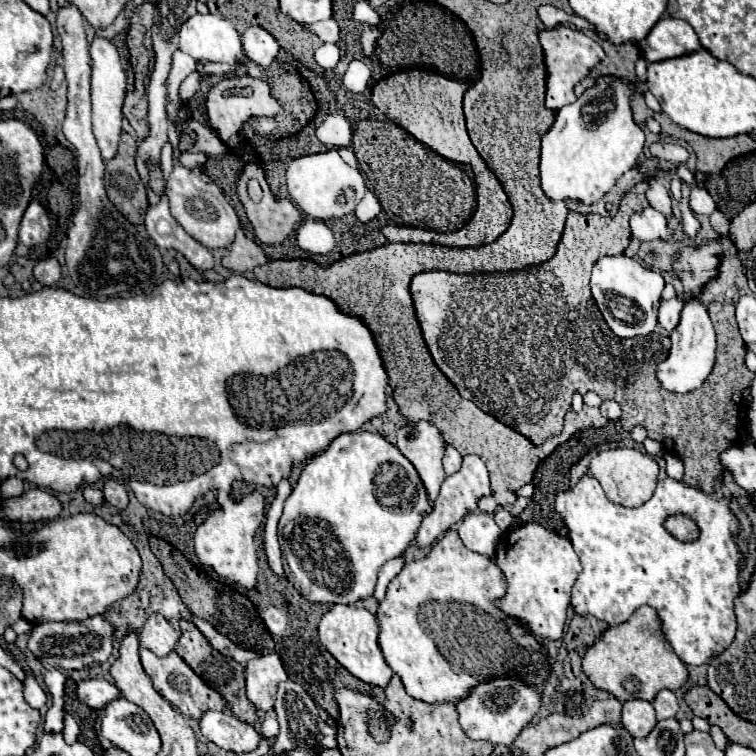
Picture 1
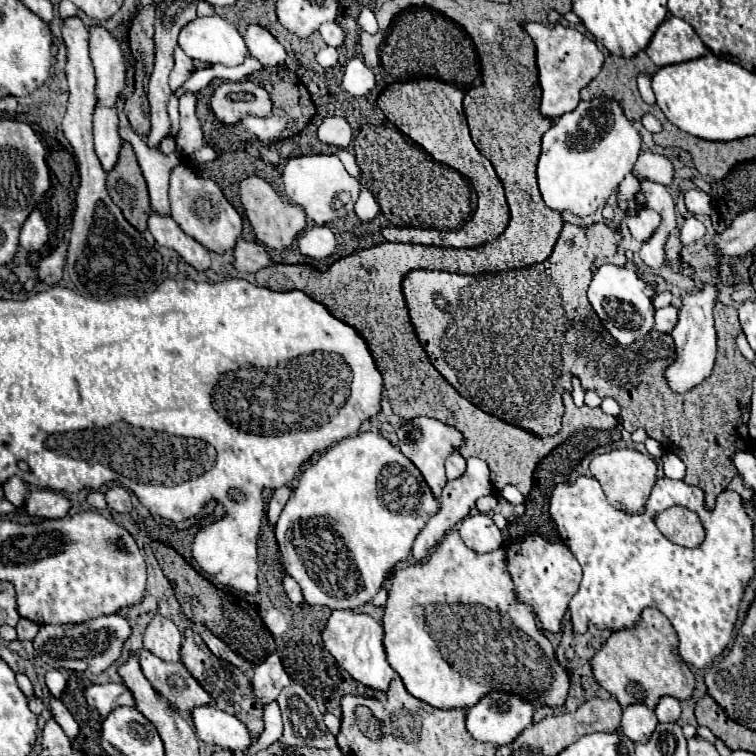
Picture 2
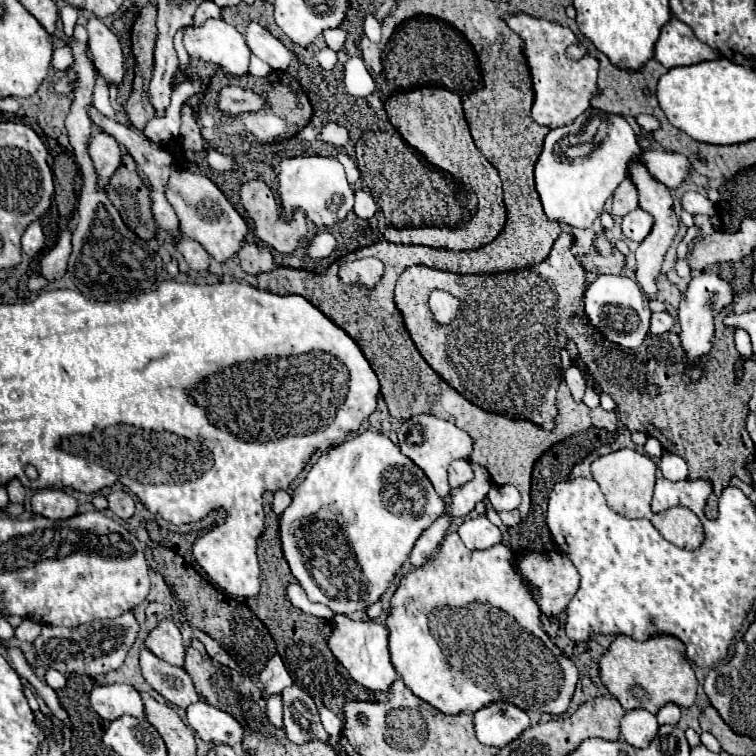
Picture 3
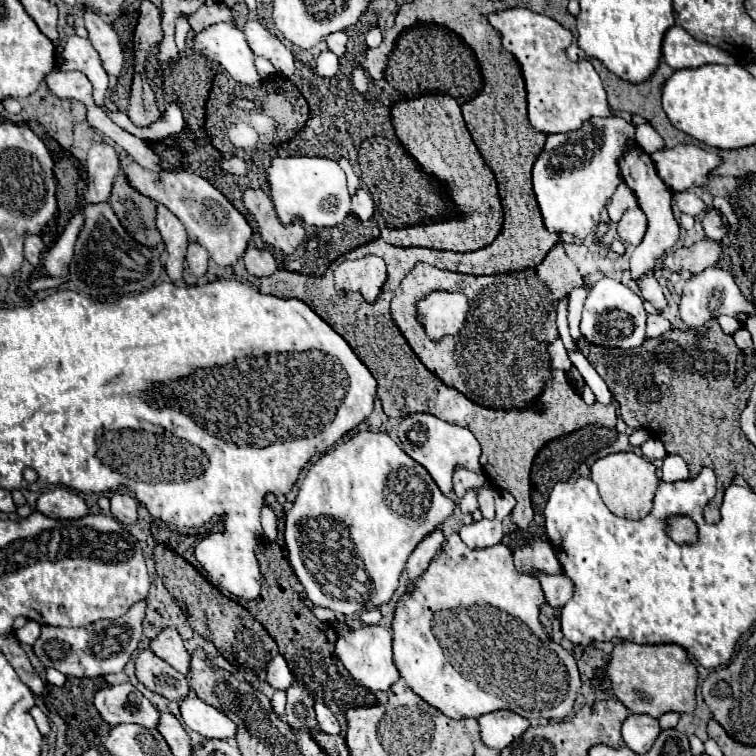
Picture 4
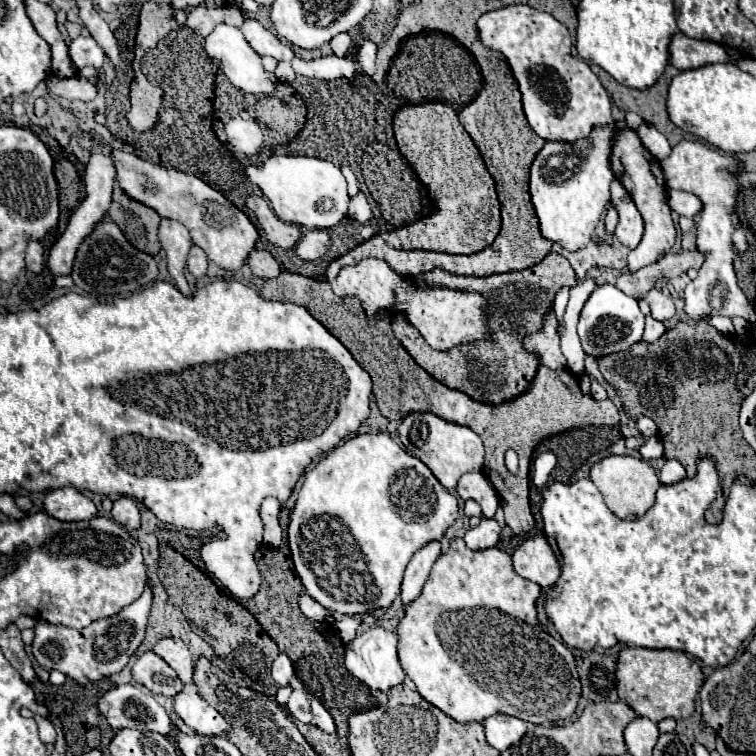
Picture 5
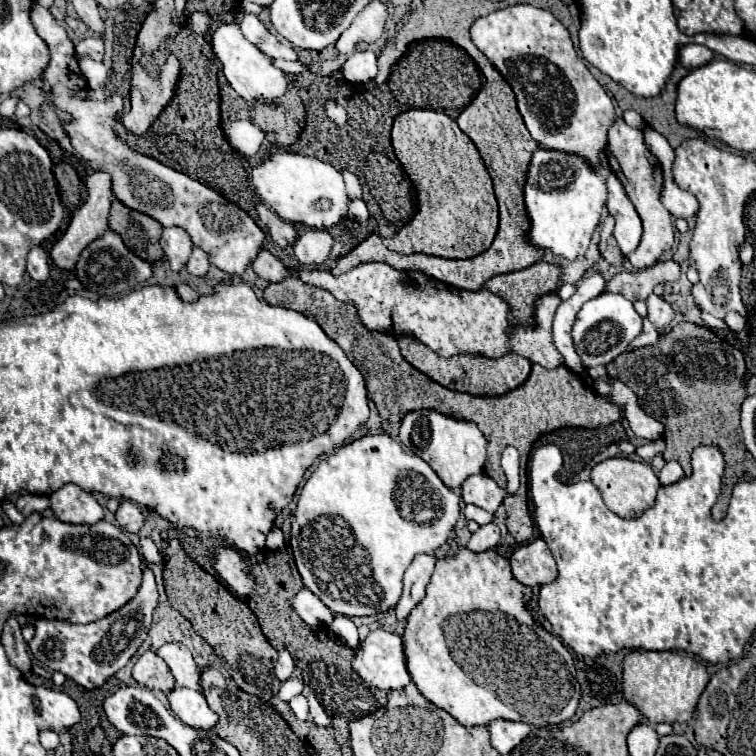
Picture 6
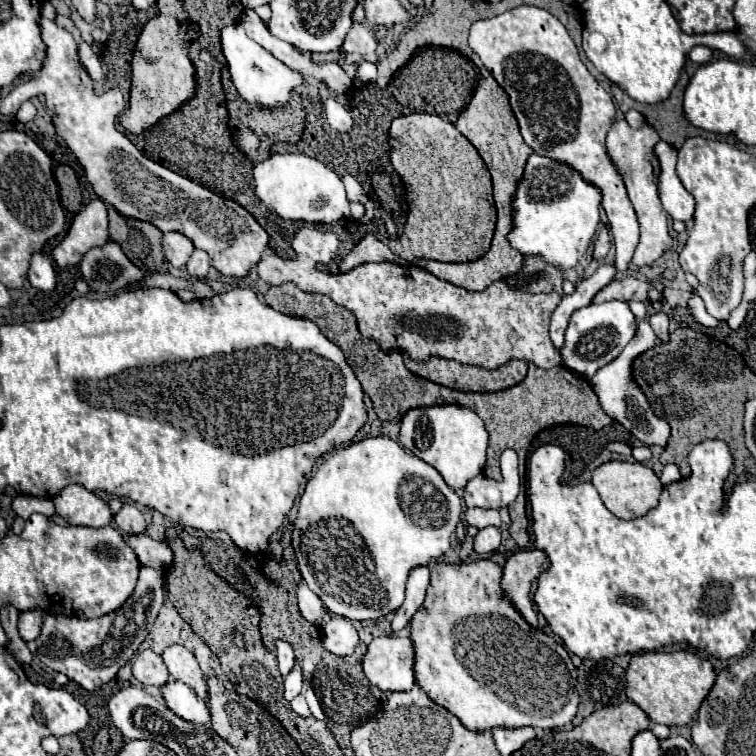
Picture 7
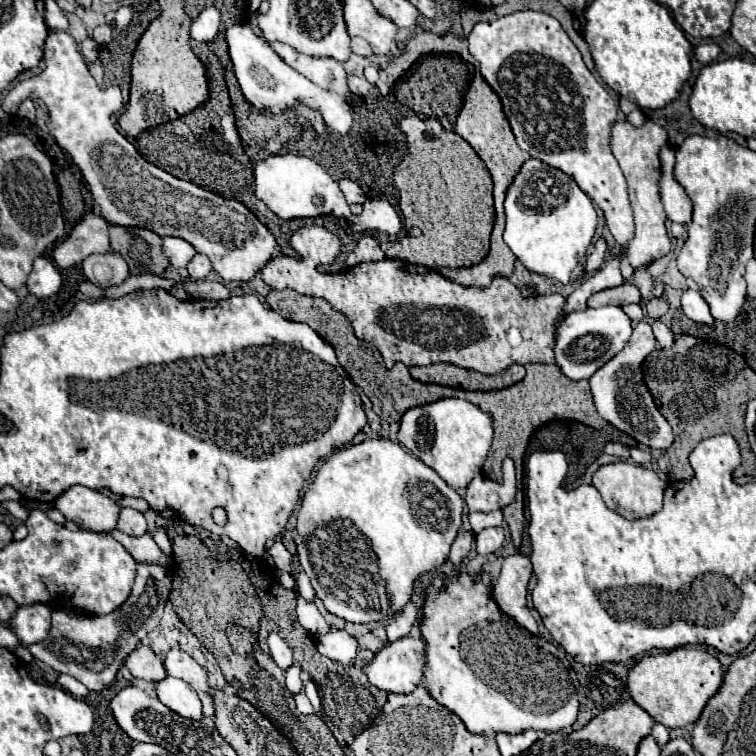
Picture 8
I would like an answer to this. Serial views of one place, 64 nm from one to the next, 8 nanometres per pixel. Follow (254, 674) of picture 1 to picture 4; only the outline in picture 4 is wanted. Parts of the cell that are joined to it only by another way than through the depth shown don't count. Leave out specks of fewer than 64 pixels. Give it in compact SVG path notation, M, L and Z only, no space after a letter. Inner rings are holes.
M276 654L276 656L272 658L272 662L268 664L266 682L268 682L274 690L286 690L286 688L294 682L294 678L292 678L292 674L290 674L290 670L288 670L288 664L286 664L286 660L284 660L280 654Z

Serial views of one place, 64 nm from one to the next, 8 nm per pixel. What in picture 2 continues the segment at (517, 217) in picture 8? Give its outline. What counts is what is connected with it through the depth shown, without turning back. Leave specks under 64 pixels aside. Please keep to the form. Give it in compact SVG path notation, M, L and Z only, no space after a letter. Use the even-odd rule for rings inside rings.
M598 96L594 100L582 100L574 112L562 114L554 120L552 128L542 136L542 154L538 160L538 188L548 208L552 210L570 210L578 216L592 214L598 206L606 204L608 196L618 188L626 174L632 172L632 166L640 154L642 138L632 122L622 112L620 104L606 96Z

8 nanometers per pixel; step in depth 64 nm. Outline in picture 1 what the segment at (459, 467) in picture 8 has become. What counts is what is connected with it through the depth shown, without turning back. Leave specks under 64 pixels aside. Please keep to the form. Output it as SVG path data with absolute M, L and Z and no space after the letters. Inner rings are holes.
M430 422L408 424L398 430L398 450L412 462L424 488L428 492L428 500L434 502L444 482L446 474L442 468L444 440L440 432Z

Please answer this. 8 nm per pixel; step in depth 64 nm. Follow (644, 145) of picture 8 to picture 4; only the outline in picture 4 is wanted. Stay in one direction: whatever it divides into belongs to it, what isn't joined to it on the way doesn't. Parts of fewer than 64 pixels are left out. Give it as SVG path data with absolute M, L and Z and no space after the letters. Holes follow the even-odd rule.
M630 148L624 158L620 160L620 172L622 172L622 178L624 182L634 190L636 198L638 198L638 206L642 208L642 212L648 216L648 230L646 230L646 236L644 240L636 246L636 250L632 252L632 258L630 258L630 272L632 272L632 278L638 280L638 290L640 290L640 296L644 300L650 300L656 308L664 310L666 308L666 298L662 294L662 288L654 276L654 268L656 268L656 262L676 244L678 240L678 222L674 218L674 212L672 212L672 192L670 188L658 178L656 170L654 170L654 164L650 160L648 154L644 154L640 148Z

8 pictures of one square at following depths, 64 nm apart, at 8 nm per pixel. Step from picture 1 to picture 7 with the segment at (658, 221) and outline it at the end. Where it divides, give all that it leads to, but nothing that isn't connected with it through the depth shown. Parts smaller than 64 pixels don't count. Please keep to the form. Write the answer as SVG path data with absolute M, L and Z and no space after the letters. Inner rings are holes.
M518 6L518 8L512 8L512 10L498 14L494 18L474 22L470 28L470 46L474 50L478 50L476 54L482 58L484 66L498 80L498 84L510 94L510 104L512 104L512 110L518 118L524 142L534 152L548 156L548 158L554 158L558 162L564 162L564 164L580 170L588 182L602 188L602 194L604 194L602 206L608 214L608 220L612 226L610 230L612 230L614 246L616 246L616 268L620 268L622 272L628 270L630 258L632 258L634 248L638 244L640 228L638 228L636 212L628 200L624 182L622 182L620 174L616 172L616 168L614 168L614 164L606 152L606 144L604 144L606 132L608 132L610 124L614 122L616 108L614 108L612 96L592 78L592 74L582 64L578 50L568 36L566 28L560 24L560 20L556 16L552 16L550 12L546 12L542 8Z

